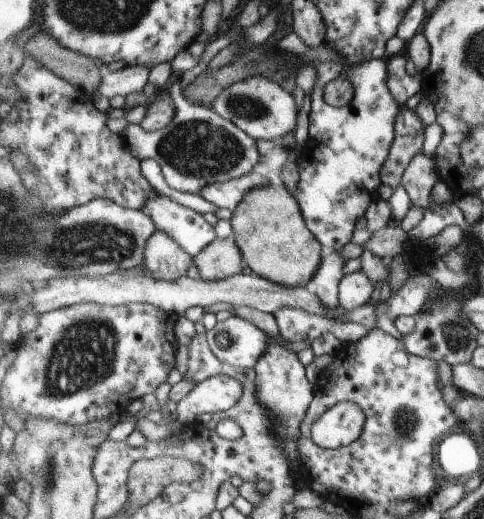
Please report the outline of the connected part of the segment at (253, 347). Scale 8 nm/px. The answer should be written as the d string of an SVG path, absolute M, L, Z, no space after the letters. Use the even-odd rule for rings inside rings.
M237 316L217 320L204 336L217 359L238 369L255 369L271 345L267 333Z

